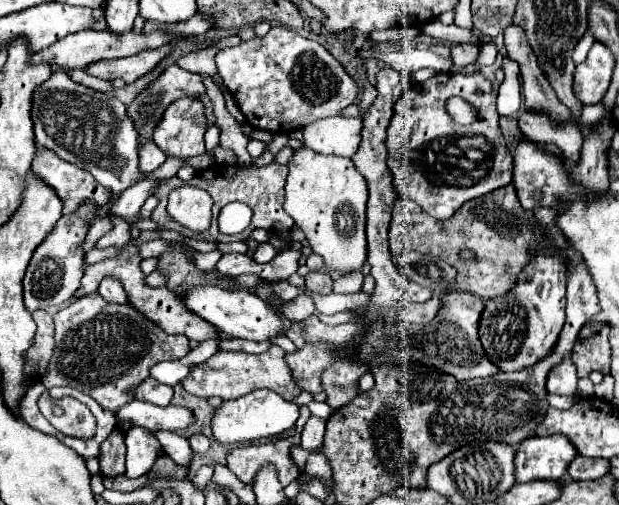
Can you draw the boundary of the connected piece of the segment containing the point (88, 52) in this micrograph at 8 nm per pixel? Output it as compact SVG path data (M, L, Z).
M79 31L73 33L69 37L59 39L57 43L45 47L39 53L31 55L31 65L39 65L39 63L47 63L47 65L57 65L65 71L71 69L87 69L91 63L103 61L103 59L115 59L115 57L123 57L123 55L135 55L139 53L139 49L149 49L149 47L163 47L163 45L171 45L171 39L165 33L151 33L151 35L143 35L143 33L133 33L129 31L127 37L115 37L113 33L105 31Z

